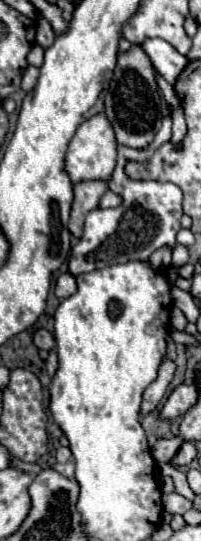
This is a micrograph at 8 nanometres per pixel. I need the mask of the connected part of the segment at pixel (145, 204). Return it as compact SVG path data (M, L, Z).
M164 117L160 127L162 133L154 137L146 151L134 151L130 147L118 147L118 165L108 181L108 187L122 195L124 203L116 209L94 209L86 215L84 235L72 247L68 259L68 273L78 277L82 273L90 273L94 269L102 269L116 263L126 263L132 259L146 261L156 249L162 245L174 247L176 233L180 231L180 217L182 217L182 189L174 183L160 183L160 181L136 181L126 175L124 167L128 161L146 161L152 153L170 139L172 135L172 119Z

